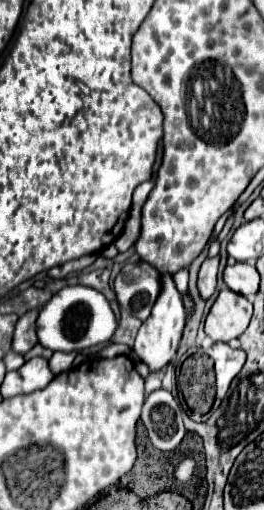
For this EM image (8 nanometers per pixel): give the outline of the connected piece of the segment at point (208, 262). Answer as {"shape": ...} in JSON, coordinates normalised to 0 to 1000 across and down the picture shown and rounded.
{"shape":[[[830,500],[822,504],[784,504],[754,527],[754,575],[769,586],[792,586],[814,575],[822,559],[822,524],[830,524]]]}

